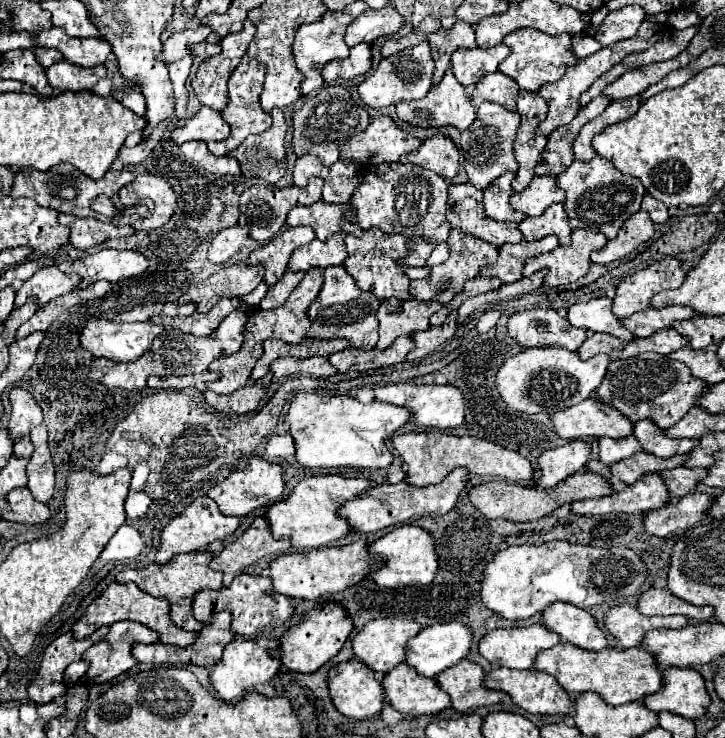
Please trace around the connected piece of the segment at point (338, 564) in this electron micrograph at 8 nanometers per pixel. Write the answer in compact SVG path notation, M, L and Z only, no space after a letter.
M356 541L344 547L322 547L306 553L280 555L270 563L270 573L276 593L316 601L326 593L338 593L360 583L366 575L372 573L372 567L374 561L370 559L368 545L364 541Z

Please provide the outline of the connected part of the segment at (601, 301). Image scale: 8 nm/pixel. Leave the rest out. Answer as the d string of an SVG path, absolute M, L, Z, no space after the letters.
M598 297L598 299L590 299L586 303L574 303L568 309L568 321L572 321L574 327L610 333L624 341L634 339L632 333L628 333L628 329L624 329L622 319L616 319L616 315L612 313L610 297Z

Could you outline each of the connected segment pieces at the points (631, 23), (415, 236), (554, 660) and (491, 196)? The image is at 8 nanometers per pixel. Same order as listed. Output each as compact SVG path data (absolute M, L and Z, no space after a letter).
M618 9L618 11L610 11L602 25L598 27L594 39L598 43L602 43L602 47L608 47L616 41L622 39L630 39L636 35L640 23L644 21L646 13L644 9Z
M380 163L372 167L364 181L358 185L350 199L350 213L344 217L362 227L378 227L384 233L398 233L412 241L406 257L400 259L404 267L424 267L428 255L438 243L446 243L450 233L450 223L446 221L446 201L448 201L448 183L418 165L402 163Z
M558 643L556 647L540 653L540 657L536 659L536 669L550 673L572 695L594 691L604 695L606 703L610 705L640 701L656 693L664 685L660 665L656 665L656 657L648 657L648 651L640 647L624 651L616 651L612 647L602 651L588 651L572 643Z
M504 173L500 175L496 181L492 181L492 185L484 191L484 207L490 219L496 221L512 221L512 223L520 223L524 221L524 213L518 213L510 207L510 183L512 183L514 175L512 173Z

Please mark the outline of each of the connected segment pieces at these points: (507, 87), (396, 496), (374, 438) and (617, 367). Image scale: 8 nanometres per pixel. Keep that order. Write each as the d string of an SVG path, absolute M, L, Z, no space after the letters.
M496 71L496 73L488 73L488 77L484 77L484 81L480 81L476 85L474 97L480 99L480 101L500 103L506 109L514 111L518 91L520 91L520 87L518 87L518 83L514 79L510 79L508 75Z
M458 467L452 473L448 473L448 477L442 483L430 485L430 487L414 487L414 485L406 485L404 481L398 485L376 485L368 493L362 493L360 497L346 501L338 513L350 521L352 529L362 533L372 533L372 531L386 529L392 525L402 525L406 521L414 521L420 517L440 517L444 513L450 513L460 493L464 491L466 483L468 483L468 471L464 467Z
M300 391L290 403L286 421L290 423L290 435L296 441L296 459L304 467L332 469L332 467L368 467L384 469L392 465L392 451L388 439L402 425L410 423L412 413L392 403L360 403L346 395L320 395Z
M642 353L626 361L612 361L596 395L600 401L612 403L616 409L620 409L632 423L652 419L656 425L660 425L660 429L668 429L676 425L684 413L688 413L688 409L698 405L698 399L704 397L706 389L708 383L692 377L682 361L658 353Z

